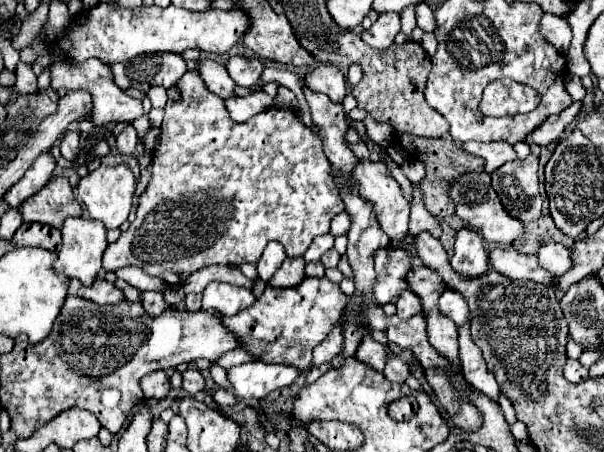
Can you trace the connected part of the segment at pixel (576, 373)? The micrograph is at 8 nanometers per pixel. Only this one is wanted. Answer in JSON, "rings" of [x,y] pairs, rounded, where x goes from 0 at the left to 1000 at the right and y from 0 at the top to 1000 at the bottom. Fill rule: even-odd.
{"rings":[[[937,796],[934,805],[934,836],[947,850],[960,850],[964,841],[974,836],[974,819],[957,801],[957,796]]]}

